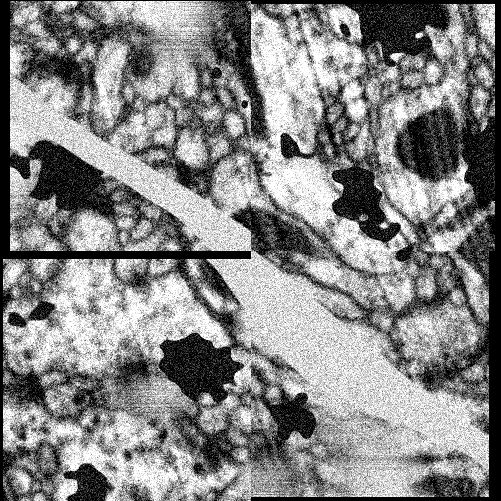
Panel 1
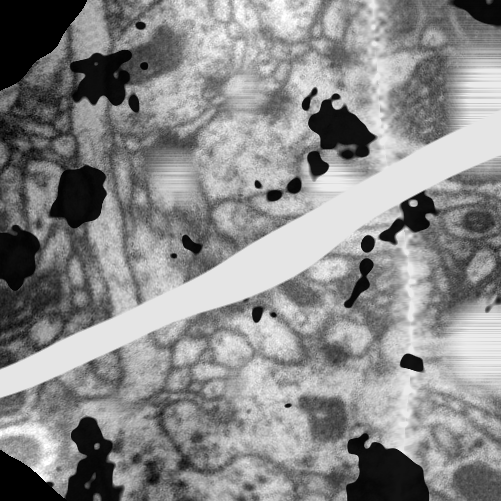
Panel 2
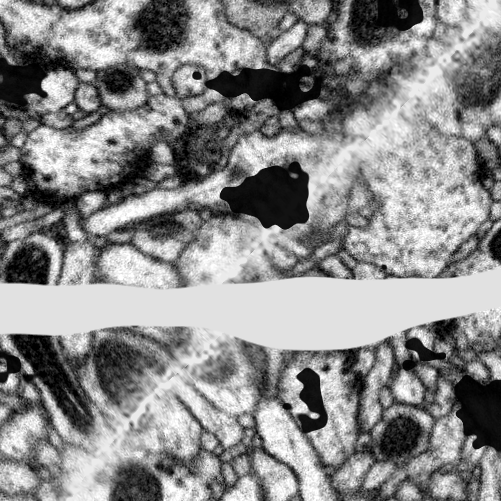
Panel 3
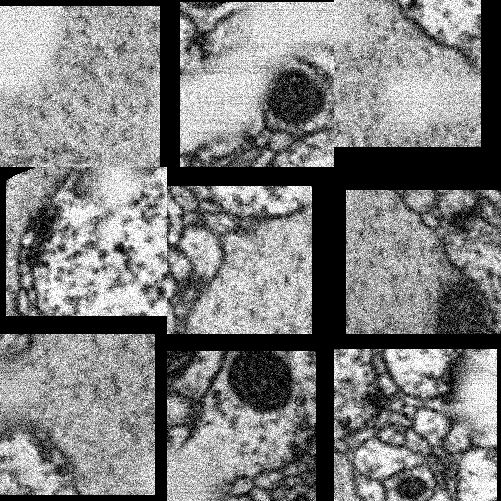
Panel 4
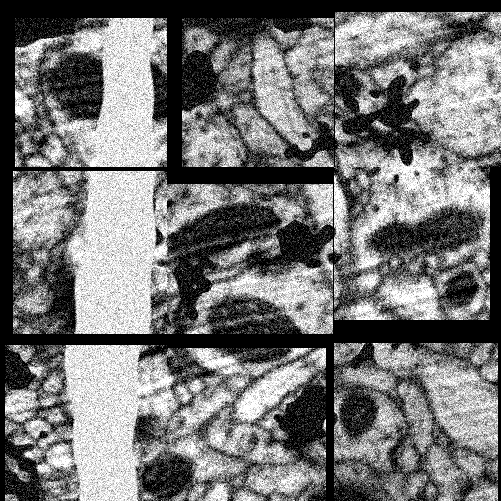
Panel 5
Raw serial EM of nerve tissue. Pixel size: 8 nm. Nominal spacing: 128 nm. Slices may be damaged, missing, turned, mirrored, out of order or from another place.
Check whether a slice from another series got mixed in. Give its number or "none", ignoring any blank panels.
4

